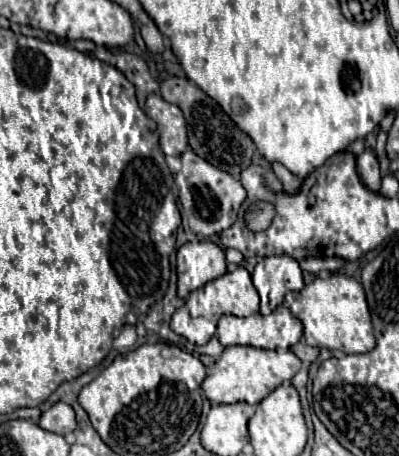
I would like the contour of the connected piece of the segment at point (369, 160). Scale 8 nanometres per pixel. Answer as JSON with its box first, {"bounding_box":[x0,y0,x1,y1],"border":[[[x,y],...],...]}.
{"bounding_box":[357,149,381,191],"border":[[[365,149],[357,157],[357,171],[359,171],[361,181],[371,191],[379,191],[379,187],[381,187],[381,175],[379,175],[379,161],[377,161],[375,149]]]}

